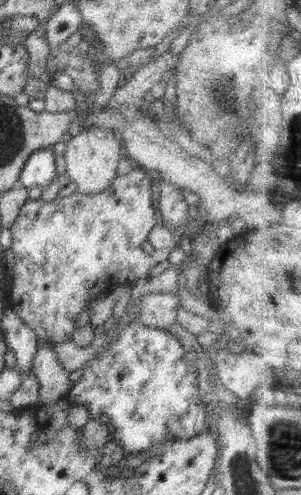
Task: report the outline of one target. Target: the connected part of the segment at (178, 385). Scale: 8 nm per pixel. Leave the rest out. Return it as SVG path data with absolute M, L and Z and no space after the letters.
M130 323L123 330L115 330L115 336L108 344L106 351L99 353L82 368L79 382L67 393L69 404L87 406L90 420L97 420L107 426L109 438L124 448L124 452L147 452L151 457L154 448L164 439L193 438L196 434L206 432L206 406L199 395L197 369L187 359L183 345L163 330Z

